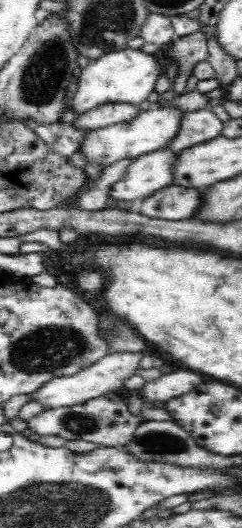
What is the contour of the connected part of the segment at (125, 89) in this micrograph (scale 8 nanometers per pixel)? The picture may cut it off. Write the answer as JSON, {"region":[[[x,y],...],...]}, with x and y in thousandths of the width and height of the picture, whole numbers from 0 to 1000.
{"region":[[[512,89],[421,102],[421,108],[368,116],[368,123],[322,144],[318,170],[293,191],[293,208],[355,214],[430,195],[533,195],[574,201],[603,191],[640,169],[653,144],[669,142],[669,127],[636,102],[607,102],[579,93]]]}

